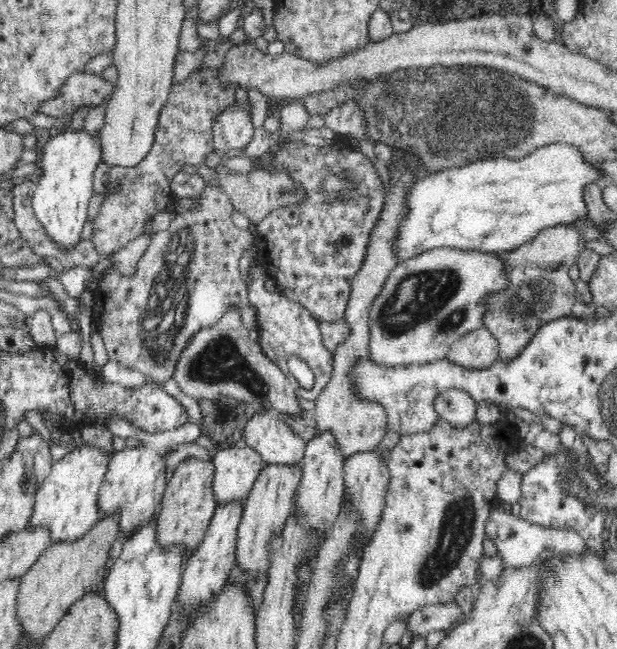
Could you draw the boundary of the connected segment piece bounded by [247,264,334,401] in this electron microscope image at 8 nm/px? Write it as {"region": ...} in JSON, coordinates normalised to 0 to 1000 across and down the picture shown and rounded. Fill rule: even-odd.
{"region":[[[408,407],[404,413],[407,433],[400,438],[404,465],[417,478],[417,504],[421,515],[420,533],[431,550],[444,558],[473,586],[480,595],[478,604],[488,618],[512,618],[528,598],[527,592],[538,582],[538,564],[541,564],[541,542],[535,542],[522,532],[522,512],[515,504],[515,495],[481,465],[472,464],[465,456],[449,450],[431,448],[428,433],[434,428],[431,414],[421,408]],[[480,549],[502,565],[509,575],[509,592],[502,601],[494,601],[481,590],[467,569],[467,555]]]}

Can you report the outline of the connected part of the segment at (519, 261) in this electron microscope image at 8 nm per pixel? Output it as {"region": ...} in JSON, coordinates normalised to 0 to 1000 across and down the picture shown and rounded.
{"region":[[[895,348],[878,357],[872,357],[859,373],[833,382],[820,390],[801,388],[817,405],[817,421],[823,427],[823,444],[807,453],[791,453],[784,462],[784,490],[781,490],[783,504],[788,505],[804,522],[809,532],[810,556],[817,559],[835,555],[849,539],[849,535],[859,532],[861,522],[867,518],[870,508],[888,495],[903,490],[924,488],[929,471],[935,465],[932,439],[924,430],[924,410],[935,404],[937,393],[948,384],[950,371],[943,357],[930,348]]]}

